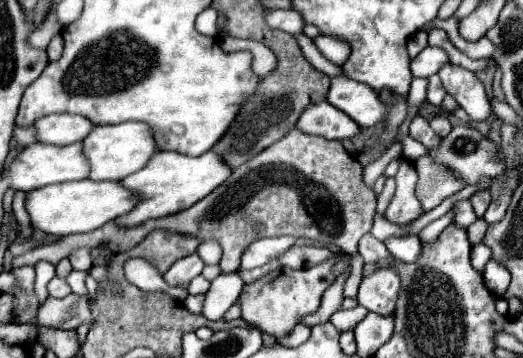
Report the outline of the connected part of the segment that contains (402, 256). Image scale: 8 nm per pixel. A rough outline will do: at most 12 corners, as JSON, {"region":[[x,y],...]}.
{"region":[[418,236],[388,238],[386,248],[400,262],[416,262],[422,252]]}

